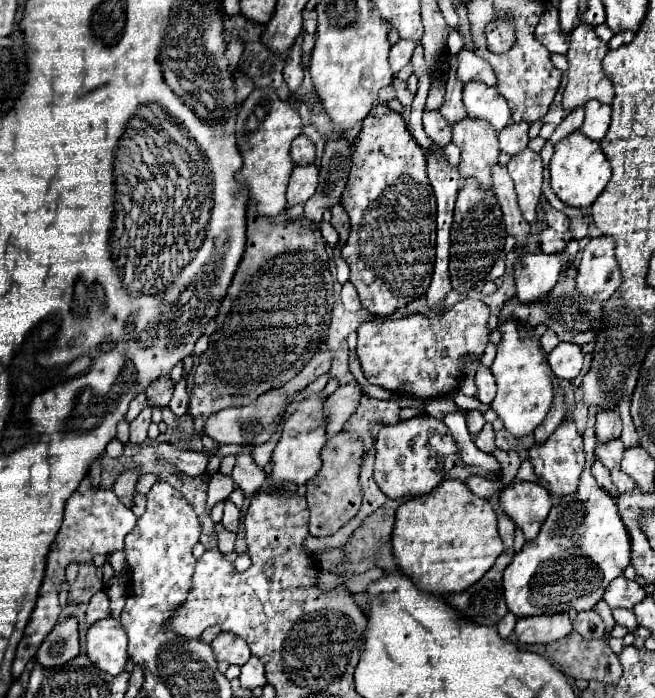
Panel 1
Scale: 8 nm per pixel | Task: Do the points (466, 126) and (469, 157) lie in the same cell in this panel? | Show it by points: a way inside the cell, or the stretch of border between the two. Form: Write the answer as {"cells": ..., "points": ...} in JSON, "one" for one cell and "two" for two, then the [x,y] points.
{"cells":"one","points":[[469,141]]}

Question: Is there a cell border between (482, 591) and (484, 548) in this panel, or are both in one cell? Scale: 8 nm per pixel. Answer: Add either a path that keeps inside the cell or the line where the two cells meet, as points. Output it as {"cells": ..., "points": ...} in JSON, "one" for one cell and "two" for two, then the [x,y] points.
{"cells":"two","points":[[444,597],[449,594],[461,593],[474,583],[477,583],[503,553],[504,544],[497,528],[498,516]]}

